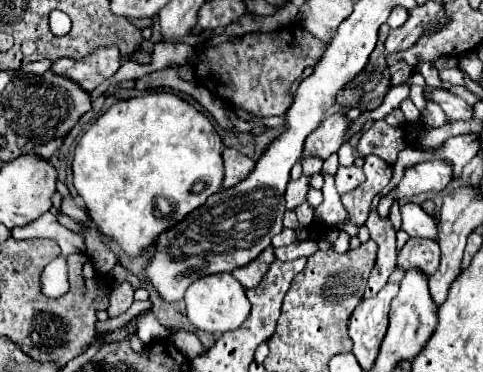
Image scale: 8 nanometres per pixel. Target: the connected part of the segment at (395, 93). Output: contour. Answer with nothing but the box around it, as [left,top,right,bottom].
[344,83,410,143]

